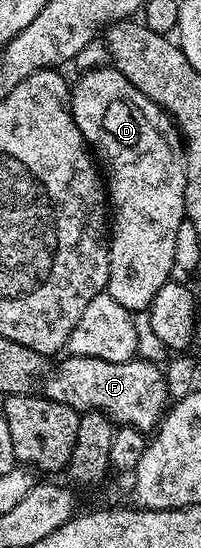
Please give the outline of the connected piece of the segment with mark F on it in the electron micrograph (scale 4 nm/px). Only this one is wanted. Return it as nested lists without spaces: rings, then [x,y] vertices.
[[[68,355],[66,359],[56,368],[54,365],[42,381],[42,395],[61,402],[80,414],[103,412],[119,426],[136,428],[148,434],[158,429],[169,407],[164,369],[158,363],[142,358],[105,362],[101,358]]]

